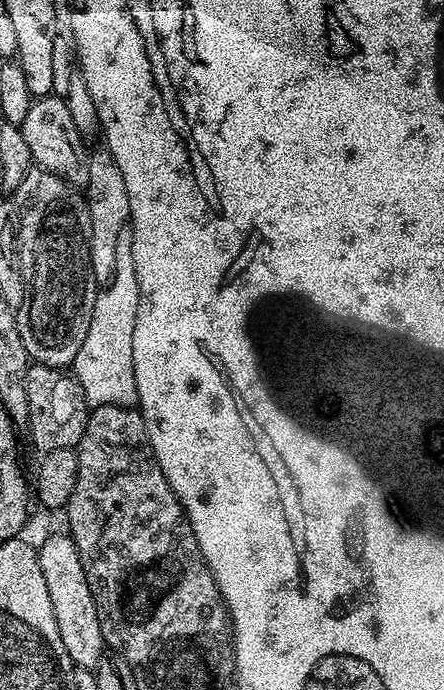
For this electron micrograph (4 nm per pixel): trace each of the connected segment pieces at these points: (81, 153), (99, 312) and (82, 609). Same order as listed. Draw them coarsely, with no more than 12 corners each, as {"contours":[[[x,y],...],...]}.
{"contours":[[[63,96],[33,99],[18,127],[33,161],[87,185],[90,148]],[[132,230],[70,365],[93,409],[137,403]],[[67,534],[38,544],[58,634],[73,665],[106,645],[86,570]]]}

